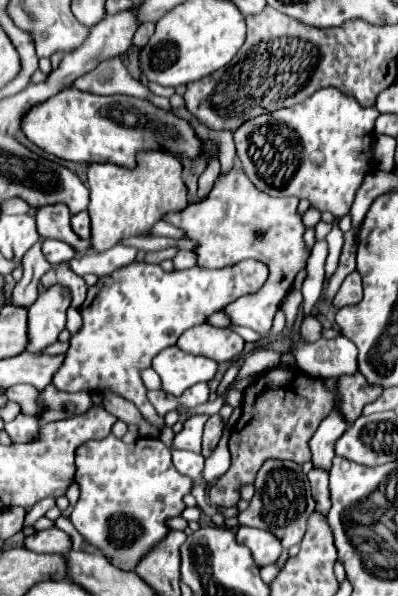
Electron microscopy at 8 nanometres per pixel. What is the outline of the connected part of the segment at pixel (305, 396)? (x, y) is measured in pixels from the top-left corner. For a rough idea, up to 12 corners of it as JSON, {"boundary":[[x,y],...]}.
{"boundary":[[269,368],[245,388],[231,468],[209,488],[231,508],[269,458],[307,462],[333,408],[353,424],[381,396],[365,376]]}

